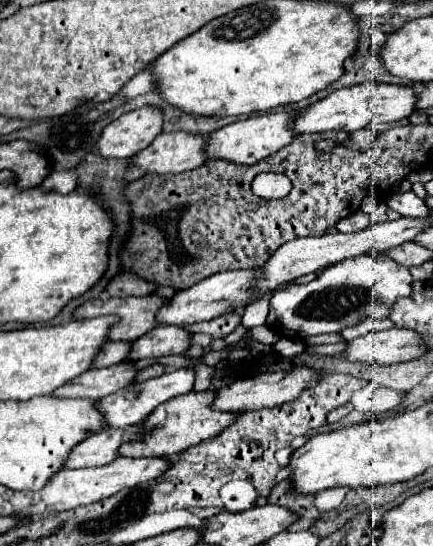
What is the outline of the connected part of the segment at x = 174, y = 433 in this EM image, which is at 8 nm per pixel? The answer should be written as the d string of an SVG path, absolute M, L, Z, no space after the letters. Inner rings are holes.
M207 389L201 393L187 393L181 397L175 397L167 401L159 411L151 413L151 419L143 421L147 427L151 427L151 435L143 435L139 443L127 443L123 451L119 451L125 457L177 457L179 453L187 451L189 447L199 445L201 441L217 437L223 429L235 423L235 419L243 413L233 413L233 411L217 411L213 409L215 401L215 391Z

